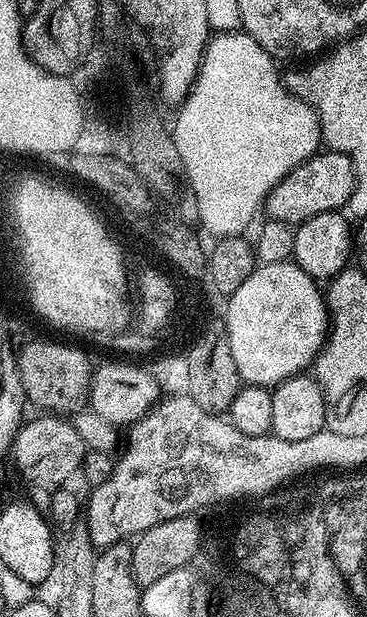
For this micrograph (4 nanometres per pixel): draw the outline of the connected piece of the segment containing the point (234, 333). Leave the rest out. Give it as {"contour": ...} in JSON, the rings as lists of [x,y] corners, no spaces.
{"contour":[[[292,260],[270,265],[258,264],[247,279],[227,297],[225,323],[231,335],[231,354],[245,385],[276,387],[289,377],[298,376],[316,361],[329,327],[326,298],[317,290],[318,282],[308,277]]]}

